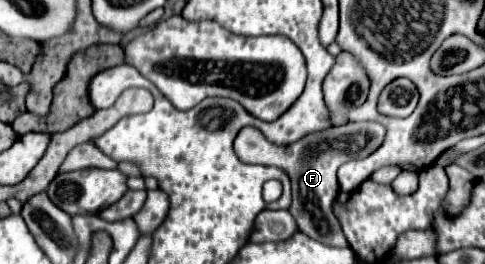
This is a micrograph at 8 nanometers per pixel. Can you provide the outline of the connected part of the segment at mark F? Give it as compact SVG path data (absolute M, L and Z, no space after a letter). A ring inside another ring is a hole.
M356 122L356 124L334 126L324 132L330 132L330 134L308 134L290 146L274 146L264 138L264 134L258 128L246 126L236 136L234 150L238 158L246 164L280 166L290 174L292 204L288 210L294 216L300 232L328 246L348 246L346 236L332 212L332 204L340 192L336 170L340 164L358 156L370 156L378 146L382 146L386 138L386 128L378 122Z

